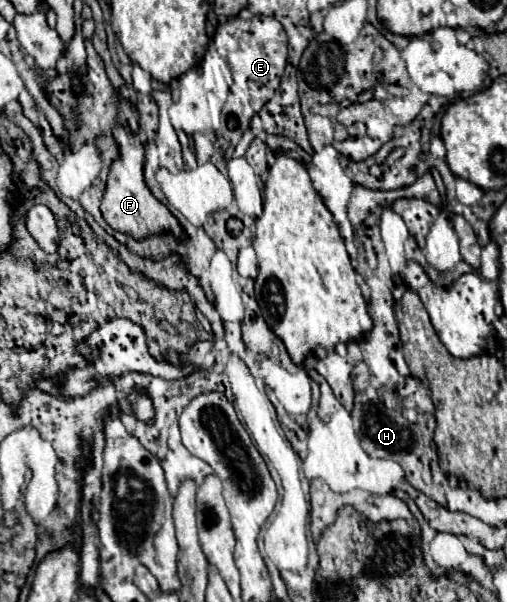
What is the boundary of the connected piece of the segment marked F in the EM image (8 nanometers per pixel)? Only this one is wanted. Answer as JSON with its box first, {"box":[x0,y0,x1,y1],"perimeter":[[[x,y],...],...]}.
{"box":[101,126,181,240],"perimeter":[[[119,126],[119,128],[115,128],[115,142],[119,144],[121,158],[115,160],[115,164],[111,166],[103,204],[101,204],[101,214],[107,220],[107,224],[113,230],[127,232],[137,240],[151,236],[151,234],[159,234],[163,230],[169,230],[175,236],[179,236],[181,226],[179,226],[177,218],[145,186],[145,180],[143,180],[143,144],[141,144],[139,136],[133,134],[129,128]]]}

